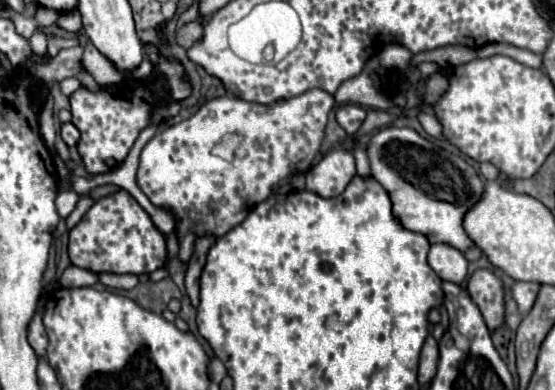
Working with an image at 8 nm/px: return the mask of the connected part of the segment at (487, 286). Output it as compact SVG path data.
M476 270L468 282L468 294L480 308L490 330L504 324L504 288L490 270Z

